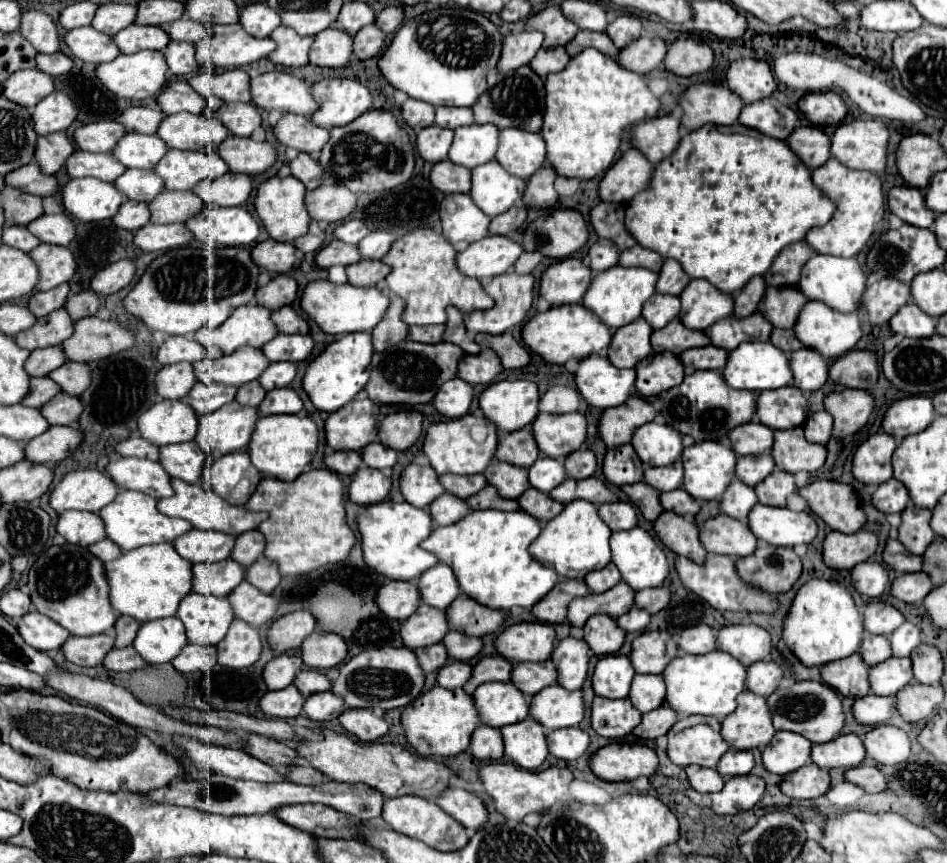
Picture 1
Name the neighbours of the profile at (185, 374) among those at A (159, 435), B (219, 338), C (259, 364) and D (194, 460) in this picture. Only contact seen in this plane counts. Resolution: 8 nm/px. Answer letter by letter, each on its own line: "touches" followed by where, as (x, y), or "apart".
A: touches (173, 399)
B: apart
C: touches (194, 372)
D: apart

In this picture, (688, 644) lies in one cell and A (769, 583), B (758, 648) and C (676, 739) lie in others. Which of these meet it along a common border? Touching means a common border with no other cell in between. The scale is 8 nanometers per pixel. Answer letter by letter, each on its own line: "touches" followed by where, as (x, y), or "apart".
A: apart
B: touches (716, 640)
C: apart

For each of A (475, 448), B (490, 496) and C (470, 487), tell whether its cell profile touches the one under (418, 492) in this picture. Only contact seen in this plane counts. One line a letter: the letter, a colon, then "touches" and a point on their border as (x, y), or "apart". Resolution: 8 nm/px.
A: touches (433, 468)
B: apart
C: touches (442, 485)

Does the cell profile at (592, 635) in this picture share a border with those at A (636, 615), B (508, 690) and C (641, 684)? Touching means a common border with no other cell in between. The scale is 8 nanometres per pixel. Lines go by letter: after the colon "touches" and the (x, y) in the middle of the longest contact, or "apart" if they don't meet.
A: touches (620, 626)
B: apart
C: apart

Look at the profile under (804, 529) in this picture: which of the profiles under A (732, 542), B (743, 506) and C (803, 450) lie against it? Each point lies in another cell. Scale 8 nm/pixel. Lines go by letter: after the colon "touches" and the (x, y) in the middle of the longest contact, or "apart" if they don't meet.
A: touches (752, 532)
B: touches (750, 512)
C: apart

